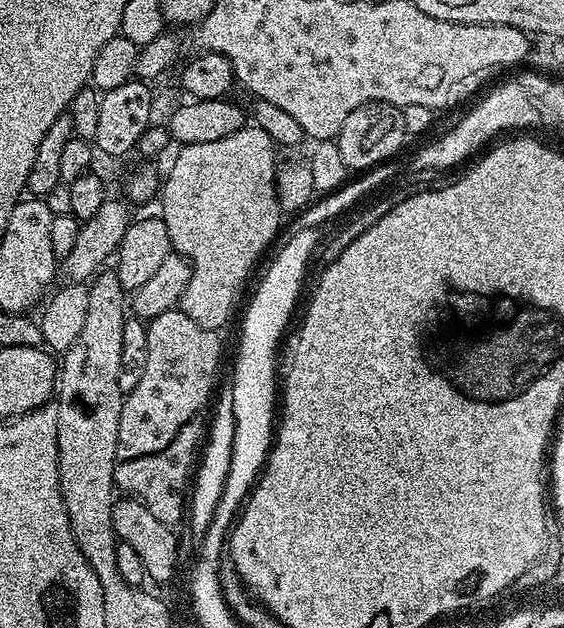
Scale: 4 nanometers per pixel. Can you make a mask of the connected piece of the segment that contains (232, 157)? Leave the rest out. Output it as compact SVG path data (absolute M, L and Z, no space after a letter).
M243 127L224 139L216 139L216 143L184 145L177 151L179 153L175 155L170 170L164 173L160 185L160 219L166 224L171 250L181 257L187 257L194 269L180 308L188 315L188 319L196 319L200 327L221 330L222 324L233 315L234 304L237 303L258 256L269 247L270 240L278 233L278 224L284 220L284 214L278 208L274 186L276 146L263 129Z

